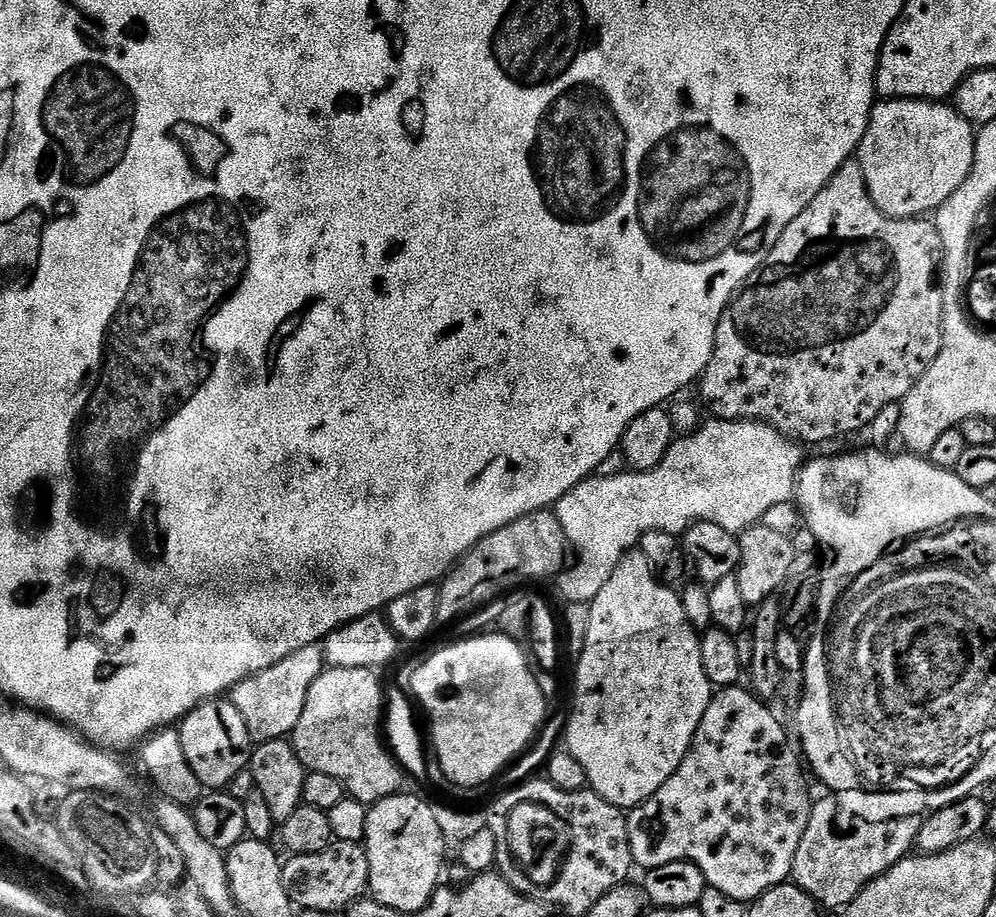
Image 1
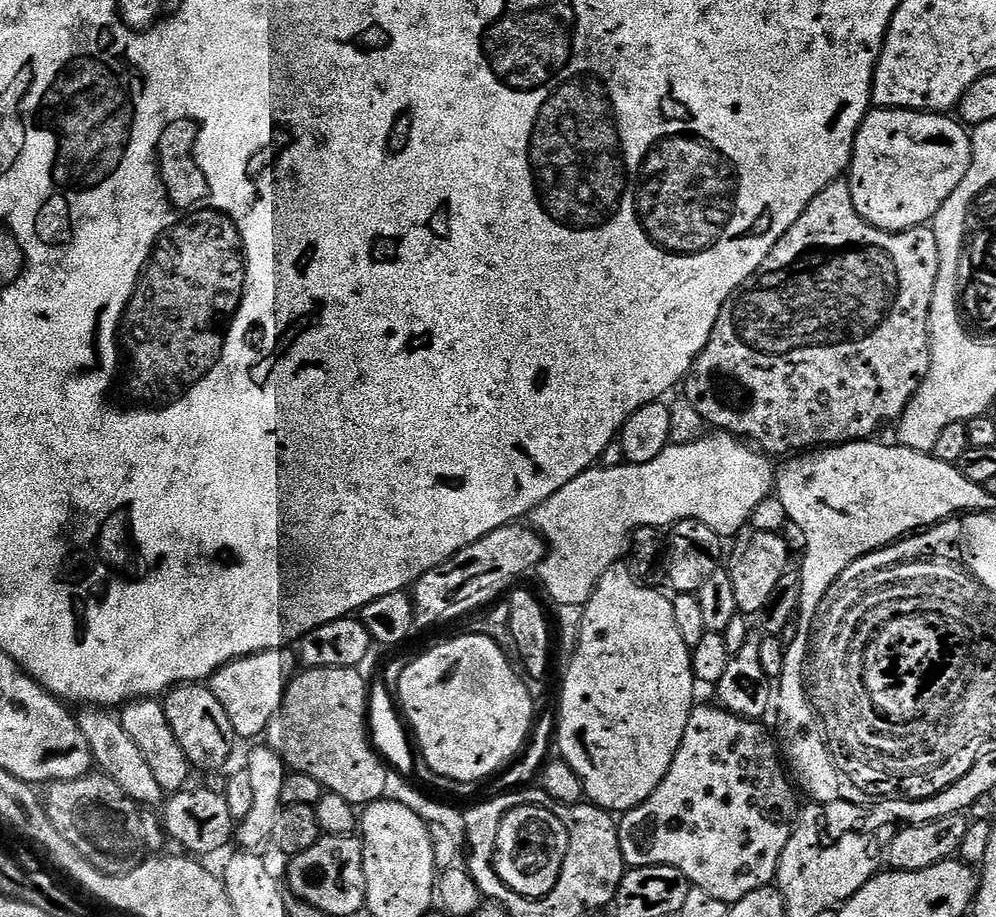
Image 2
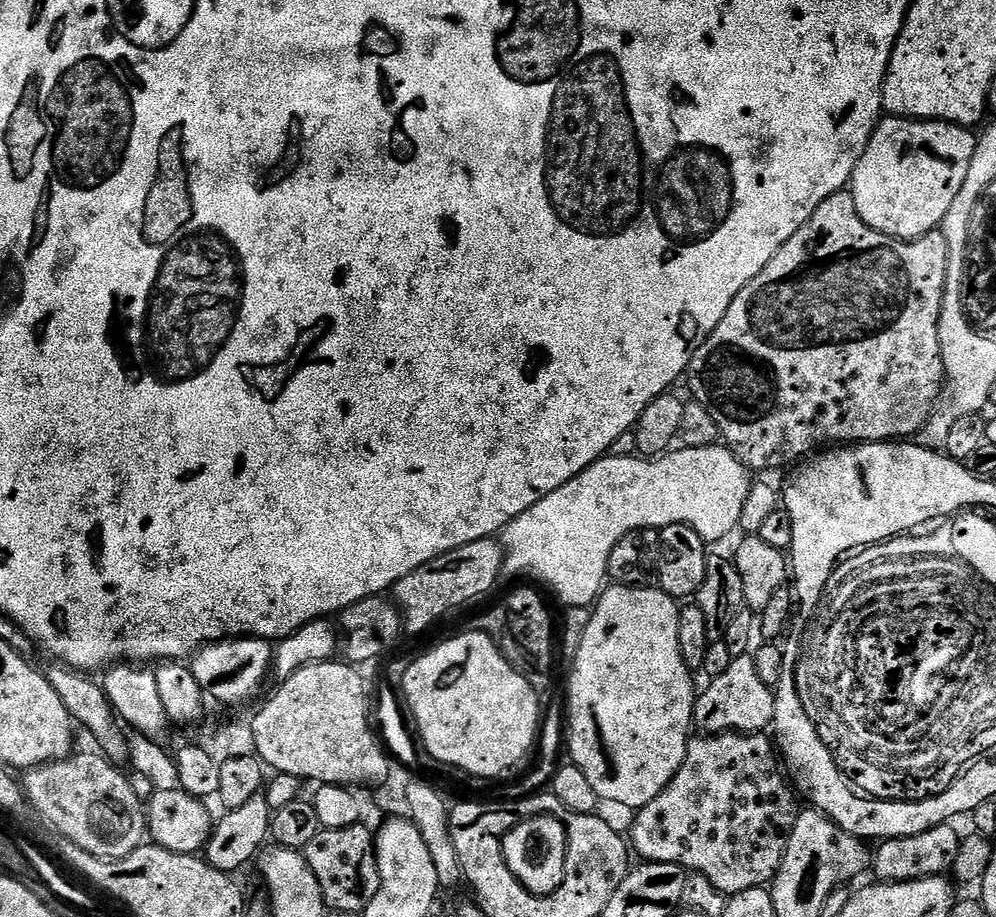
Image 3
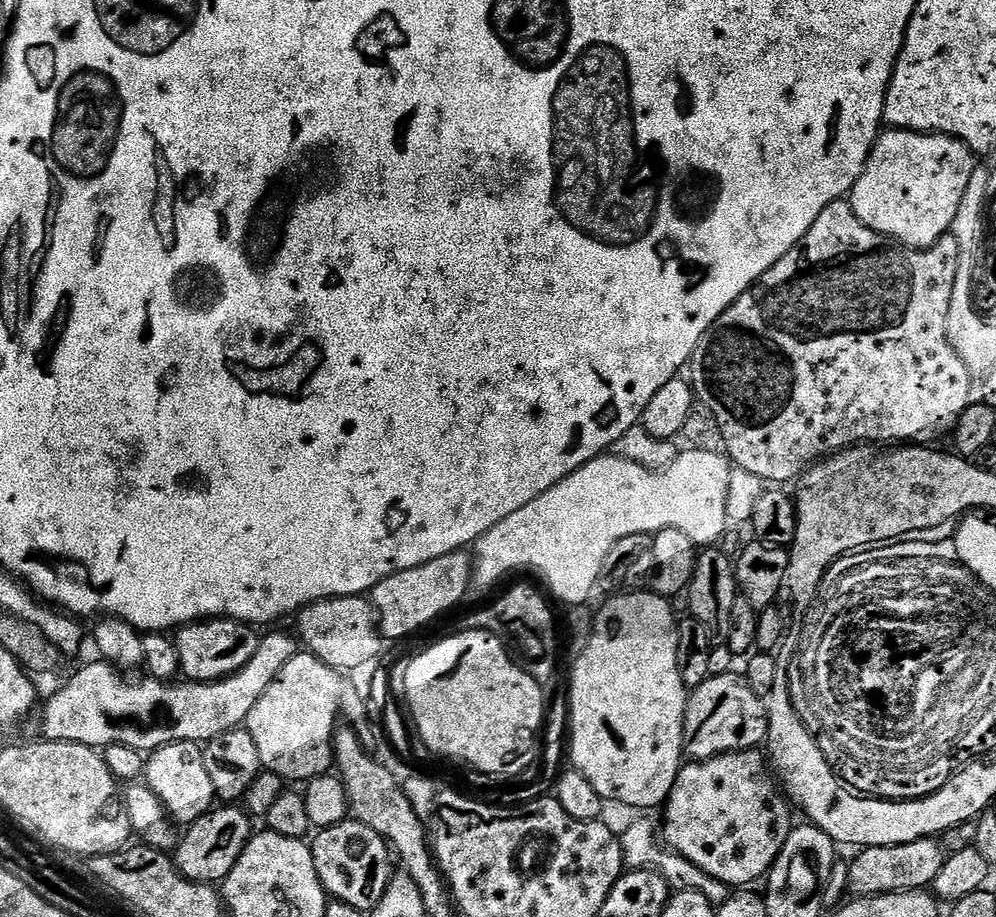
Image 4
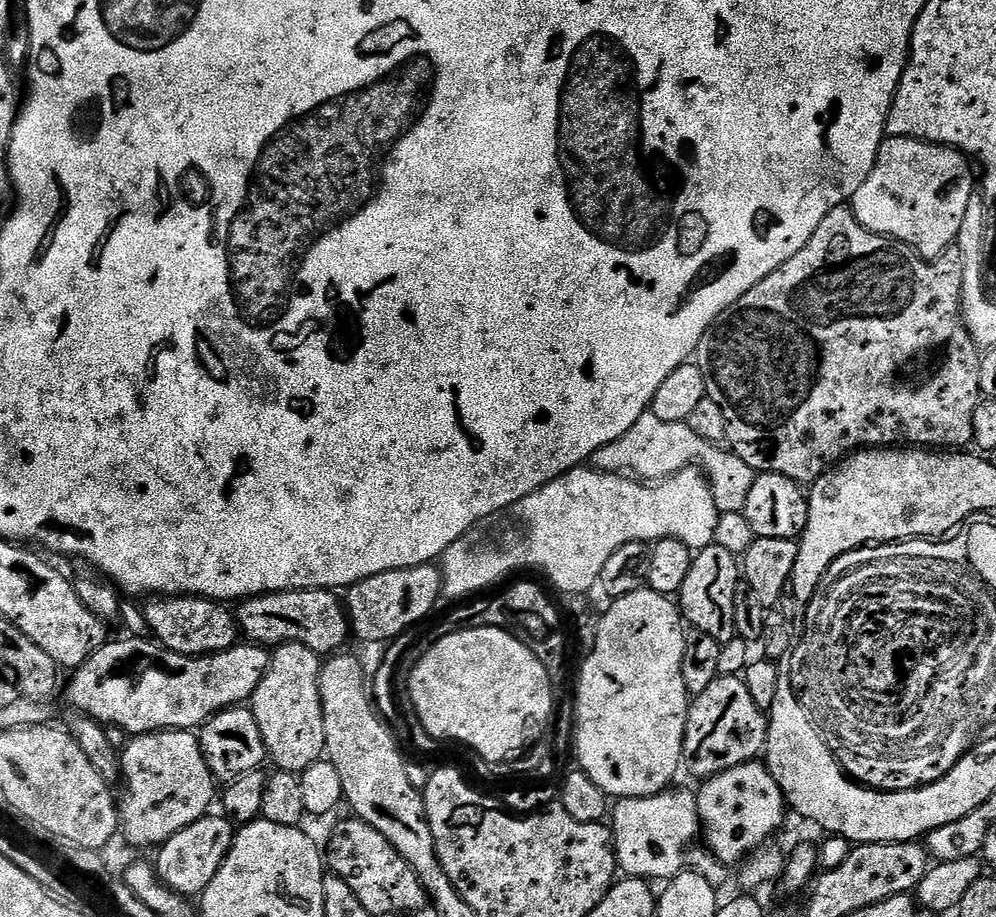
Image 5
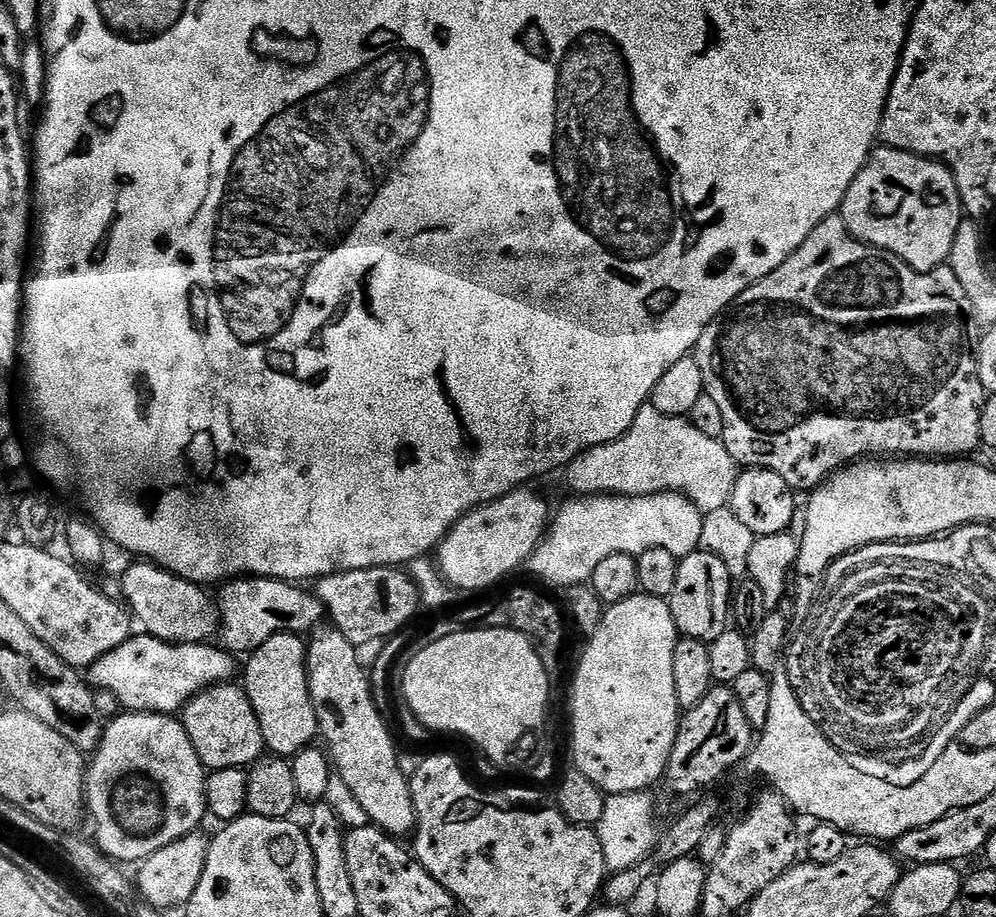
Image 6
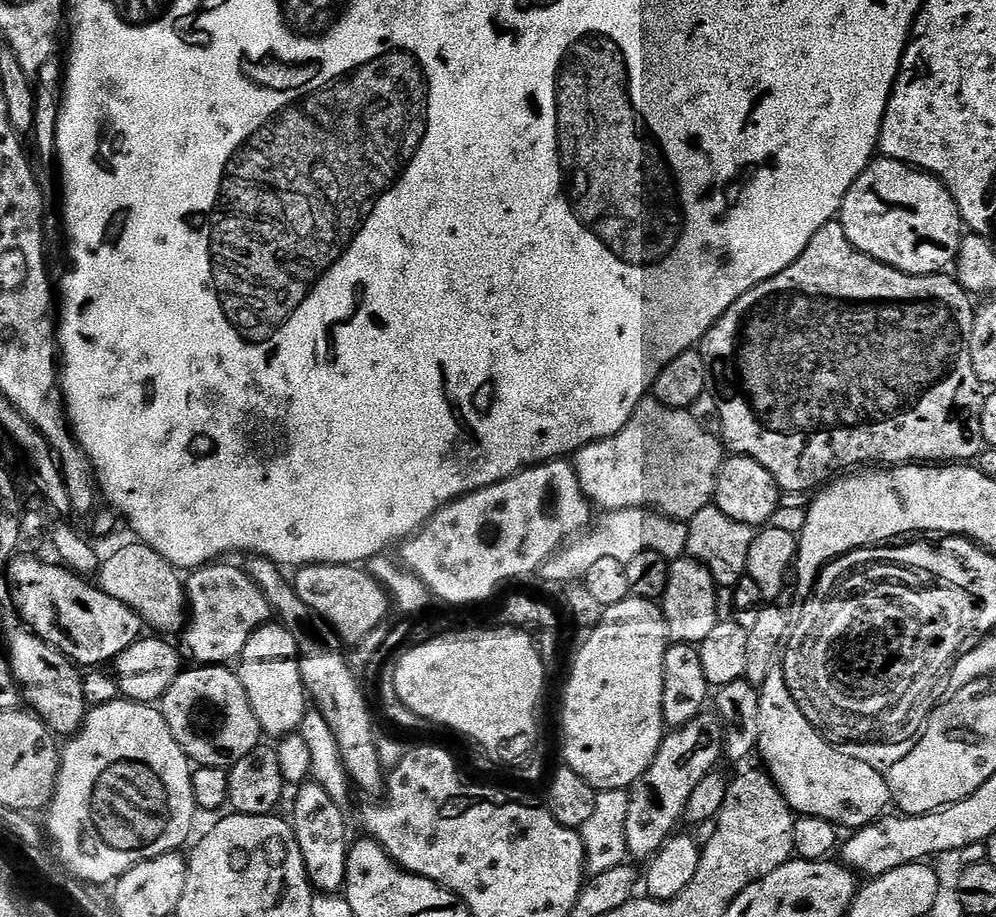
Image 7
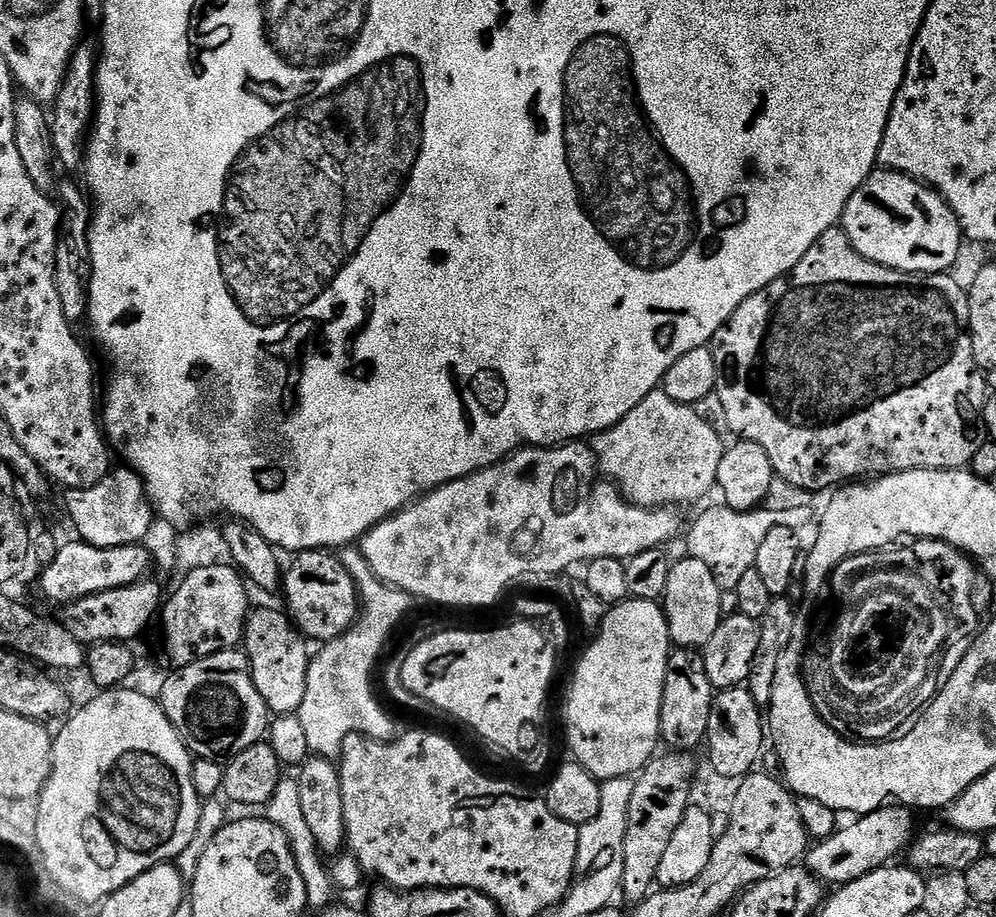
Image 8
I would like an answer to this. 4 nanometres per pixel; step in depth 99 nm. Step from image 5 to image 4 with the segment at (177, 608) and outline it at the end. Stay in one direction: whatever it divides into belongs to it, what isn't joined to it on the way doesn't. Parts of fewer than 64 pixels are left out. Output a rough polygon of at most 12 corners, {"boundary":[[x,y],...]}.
{"boundary":[[209,618],[175,633],[188,680],[234,674],[260,645],[255,627]]}

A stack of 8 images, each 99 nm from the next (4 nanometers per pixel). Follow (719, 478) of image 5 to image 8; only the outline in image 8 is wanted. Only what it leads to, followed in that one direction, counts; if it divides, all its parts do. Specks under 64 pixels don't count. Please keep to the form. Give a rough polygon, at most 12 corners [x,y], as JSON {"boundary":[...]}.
{"boundary":[[657,390],[591,437],[601,473],[642,508],[717,487],[726,447]]}

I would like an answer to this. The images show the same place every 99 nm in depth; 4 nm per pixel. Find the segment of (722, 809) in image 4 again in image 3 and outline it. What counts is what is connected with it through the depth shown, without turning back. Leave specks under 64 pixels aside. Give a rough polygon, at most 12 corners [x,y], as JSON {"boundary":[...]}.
{"boundary":[[764,734],[689,739],[630,848],[725,894],[776,879],[797,793]]}

